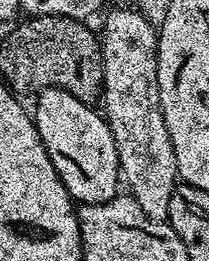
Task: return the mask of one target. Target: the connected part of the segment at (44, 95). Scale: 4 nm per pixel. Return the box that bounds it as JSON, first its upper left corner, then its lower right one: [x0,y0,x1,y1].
[31,89,121,205]

